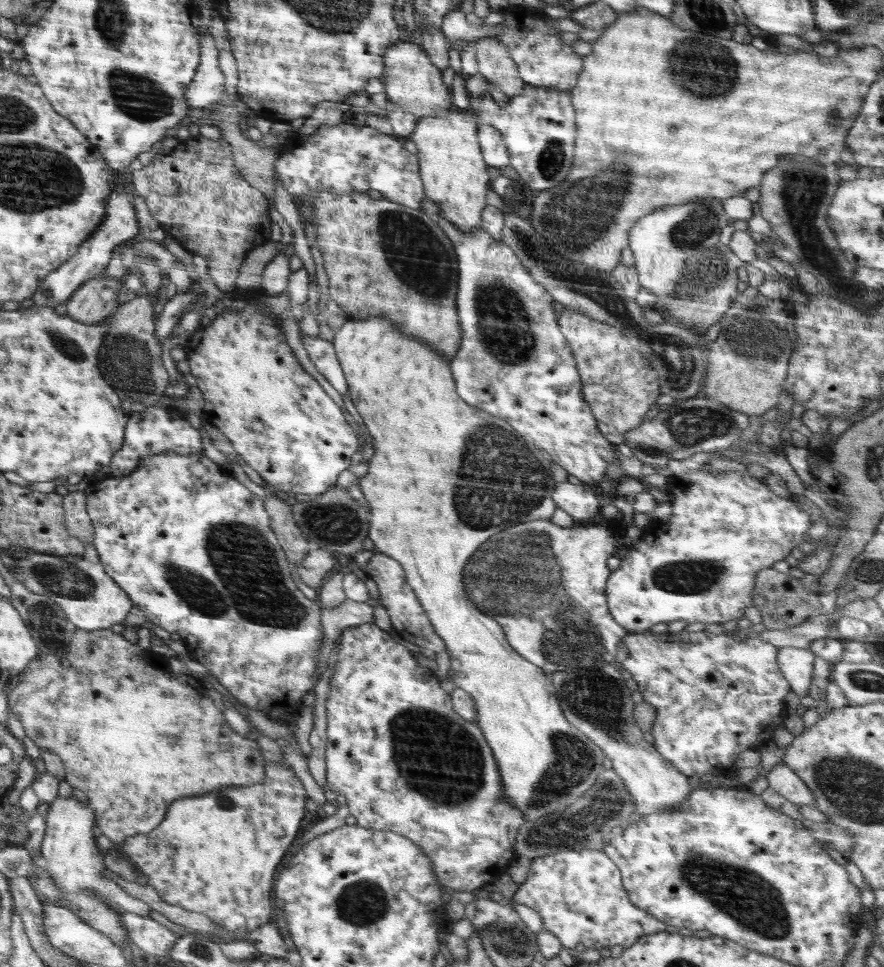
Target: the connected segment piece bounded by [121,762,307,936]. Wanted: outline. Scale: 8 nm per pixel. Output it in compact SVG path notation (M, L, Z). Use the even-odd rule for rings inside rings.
M266 762L266 777L264 777L264 782L262 783L258 783L257 785L222 787L222 790L218 790L218 792L212 791L210 794L204 794L204 796L194 796L194 798L176 800L176 802L170 806L166 818L163 818L162 822L160 822L154 830L146 834L135 834L133 837L129 837L128 840L121 842L124 857L136 867L138 874L142 873L148 878L146 884L152 886L164 902L178 905L180 908L184 908L184 910L205 914L208 918L212 919L216 925L224 929L224 935L233 936L233 934L238 932L250 932L268 923L268 920L270 920L270 914L272 914L272 908L274 907L274 872L276 872L278 864L282 862L282 858L288 853L288 848L292 846L292 842L296 840L296 836L298 836L300 822L304 820L304 814L306 814L306 809L304 808L307 804L306 796L304 786L300 782L300 779L296 777L292 767L290 767L288 763Z

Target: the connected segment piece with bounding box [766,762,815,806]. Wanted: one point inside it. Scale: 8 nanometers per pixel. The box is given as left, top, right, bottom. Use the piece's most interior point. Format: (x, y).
(783, 779)

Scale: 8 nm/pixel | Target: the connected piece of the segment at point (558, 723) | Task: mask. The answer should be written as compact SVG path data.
M380 318L379 322L369 322L368 320L352 321L347 319L345 324L335 331L334 339L331 343L335 348L336 358L338 358L346 377L350 400L352 400L354 408L362 417L364 426L372 434L374 446L376 446L376 454L368 462L368 470L370 472L363 478L360 478L360 490L364 498L370 502L370 508L372 508L367 537L374 543L374 551L390 555L390 557L401 564L407 584L413 589L416 597L418 597L418 602L426 611L426 615L428 615L428 619L430 619L432 626L435 628L436 634L444 641L446 652L450 657L448 678L455 687L466 691L474 699L477 726L485 736L486 742L492 749L494 759L498 763L498 771L500 771L502 785L504 785L504 792L502 792L504 801L512 801L516 805L516 809L522 811L524 821L534 821L538 817L567 809L567 806L578 801L586 790L592 788L593 784L596 784L598 776L605 770L602 762L604 762L607 756L586 735L582 735L582 732L579 732L574 726L569 724L566 717L562 714L551 676L547 675L539 666L522 658L508 644L508 640L506 640L506 636L503 634L502 626L498 626L498 622L490 618L489 615L484 614L470 602L465 594L465 588L462 583L462 568L464 568L464 564L468 562L476 548L482 542L488 540L488 536L492 536L496 532L502 532L504 528L510 528L510 526L520 524L520 522L549 520L553 516L557 506L554 500L552 500L551 495L557 484L551 478L552 461L550 461L550 456L546 452L542 452L541 449L538 450L526 438L522 438L510 424L506 424L506 420L487 413L482 409L476 409L462 400L456 392L455 380L450 370L451 361L446 359L442 353L436 352L436 349L432 350L430 346L426 346L422 340L418 340L414 336L402 334L398 327L391 324L389 320Z

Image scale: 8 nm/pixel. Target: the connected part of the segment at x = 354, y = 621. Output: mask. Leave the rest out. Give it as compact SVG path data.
M345 599L336 607L322 610L322 645L318 647L317 674L320 677L328 668L328 658L334 650L334 642L344 629L361 624L374 623L374 608L362 601Z

